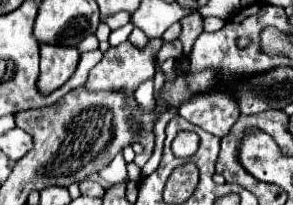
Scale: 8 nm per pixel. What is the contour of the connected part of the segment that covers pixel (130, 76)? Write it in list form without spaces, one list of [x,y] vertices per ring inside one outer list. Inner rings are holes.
[[[150,39],[144,49],[134,47],[130,41],[118,47],[110,47],[104,53],[104,59],[90,71],[90,77],[84,87],[88,91],[126,91],[126,93],[136,91],[140,83],[154,77],[154,57],[160,51],[160,47],[162,47],[162,39]]]

